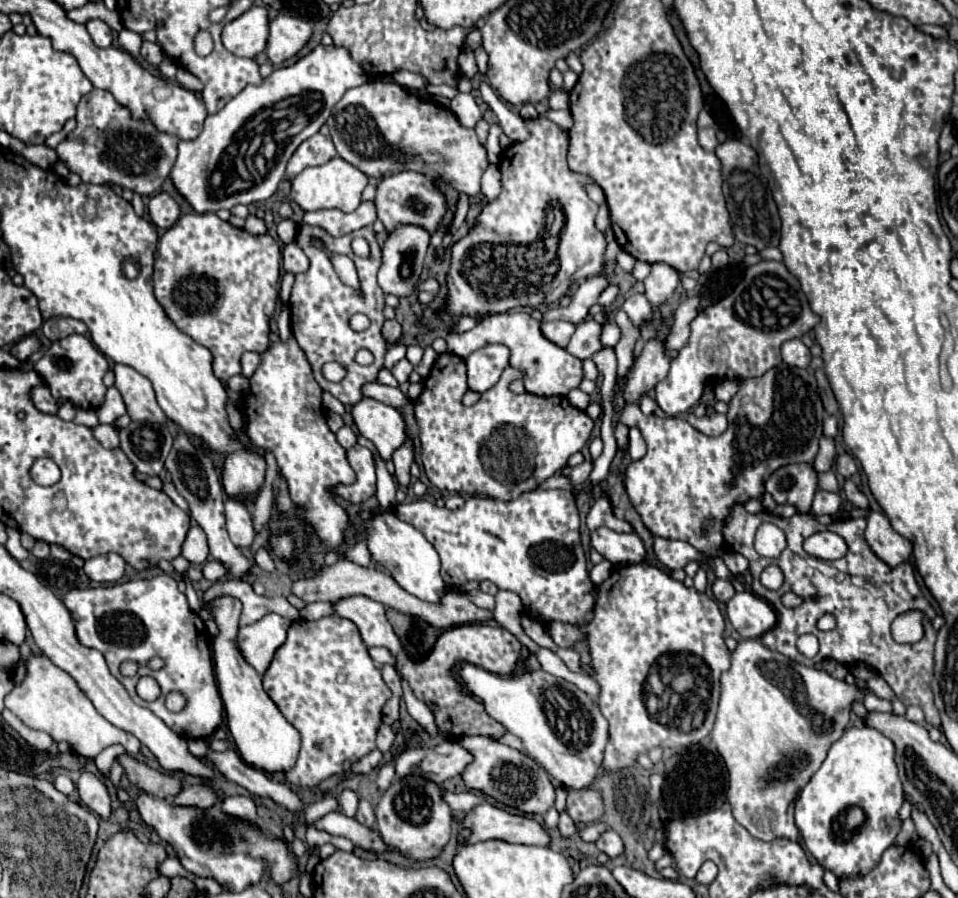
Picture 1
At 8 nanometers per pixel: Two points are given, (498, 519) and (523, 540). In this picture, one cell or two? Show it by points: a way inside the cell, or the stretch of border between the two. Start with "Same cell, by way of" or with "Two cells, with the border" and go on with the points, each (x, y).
Same cell, by way of (501, 518), (507, 533)

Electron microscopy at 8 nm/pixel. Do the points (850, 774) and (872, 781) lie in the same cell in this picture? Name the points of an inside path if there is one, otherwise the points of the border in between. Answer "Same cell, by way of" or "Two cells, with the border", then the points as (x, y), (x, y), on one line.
Same cell, by way of (861, 780)

